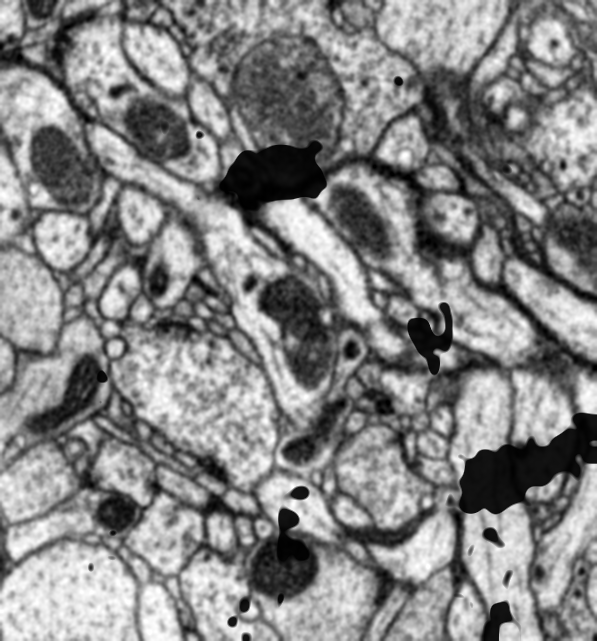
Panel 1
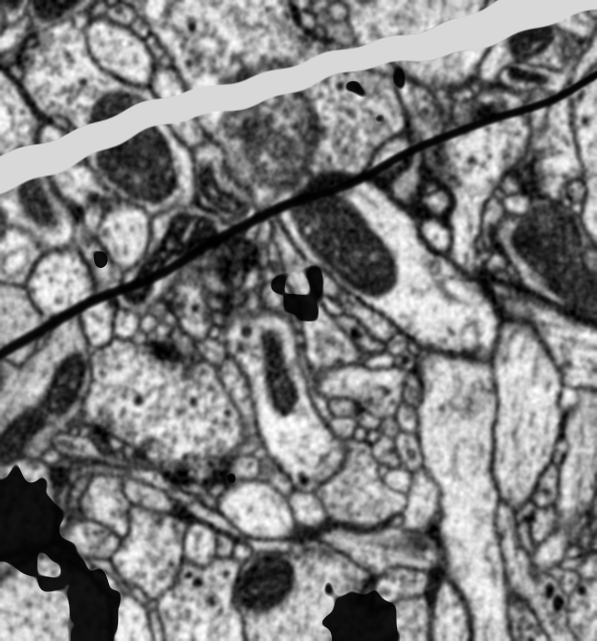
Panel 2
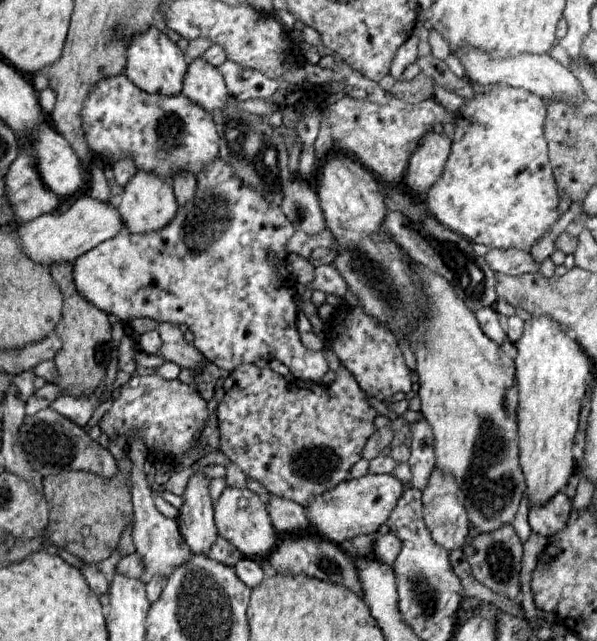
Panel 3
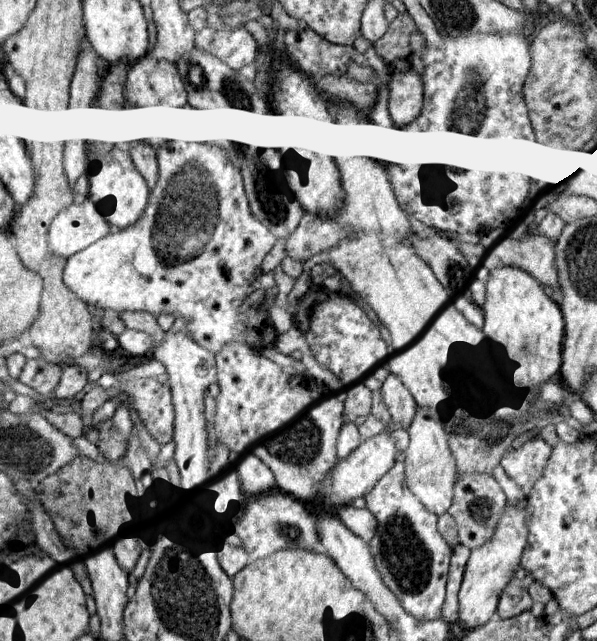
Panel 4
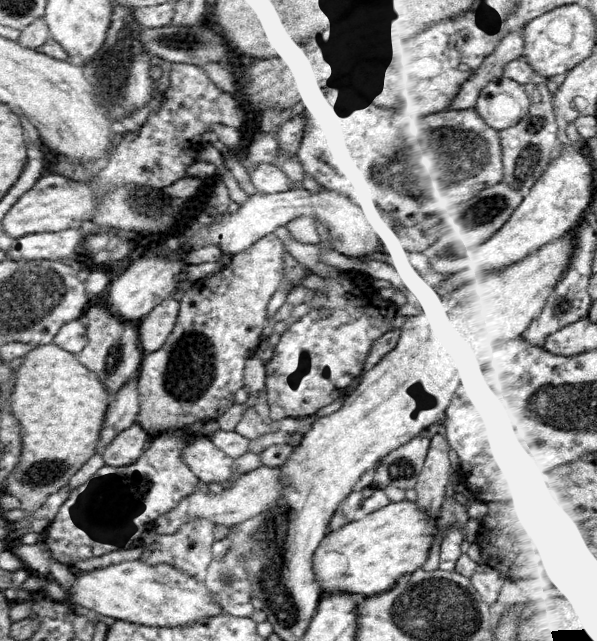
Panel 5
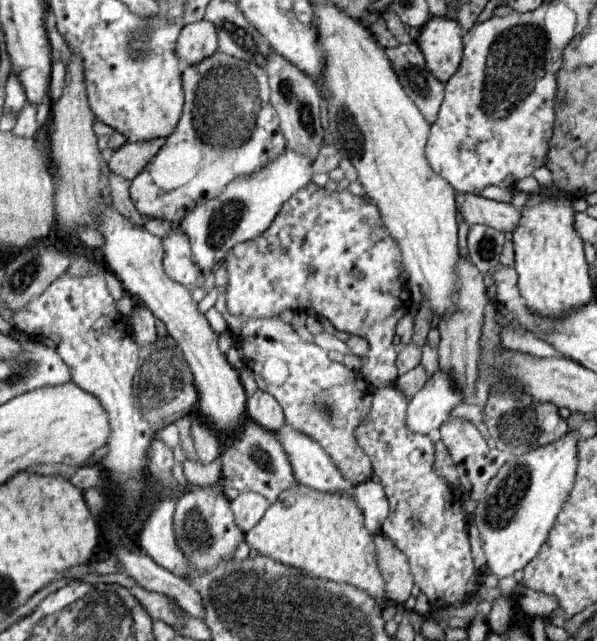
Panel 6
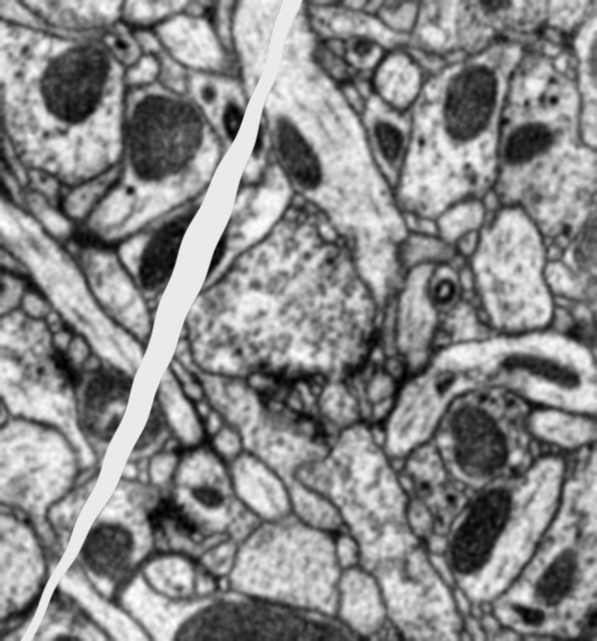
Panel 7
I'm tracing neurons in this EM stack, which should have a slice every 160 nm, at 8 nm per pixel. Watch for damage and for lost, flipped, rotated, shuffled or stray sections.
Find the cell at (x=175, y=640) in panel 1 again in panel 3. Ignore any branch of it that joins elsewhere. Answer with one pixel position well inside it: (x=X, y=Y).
(x=129, y=605)

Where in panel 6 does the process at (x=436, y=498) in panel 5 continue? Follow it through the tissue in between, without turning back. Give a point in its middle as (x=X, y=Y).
(x=503, y=217)

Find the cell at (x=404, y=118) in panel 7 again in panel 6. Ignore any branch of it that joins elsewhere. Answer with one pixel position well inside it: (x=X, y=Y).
(x=427, y=93)

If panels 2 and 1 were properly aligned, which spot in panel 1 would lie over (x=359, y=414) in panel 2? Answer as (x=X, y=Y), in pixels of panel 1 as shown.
(x=386, y=399)

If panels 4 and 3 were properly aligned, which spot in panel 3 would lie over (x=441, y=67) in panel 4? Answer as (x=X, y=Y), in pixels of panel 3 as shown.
(x=468, y=111)

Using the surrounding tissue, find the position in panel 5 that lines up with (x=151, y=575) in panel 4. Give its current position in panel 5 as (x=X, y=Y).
(x=32, y=266)

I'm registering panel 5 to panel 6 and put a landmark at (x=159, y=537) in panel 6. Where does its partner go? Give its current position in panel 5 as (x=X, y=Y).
(x=17, y=260)

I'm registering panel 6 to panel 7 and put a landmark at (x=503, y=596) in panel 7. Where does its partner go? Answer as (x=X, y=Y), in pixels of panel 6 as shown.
(x=527, y=555)

